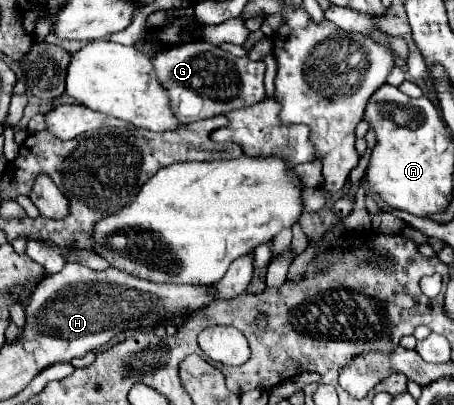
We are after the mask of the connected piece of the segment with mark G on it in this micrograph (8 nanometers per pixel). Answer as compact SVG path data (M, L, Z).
M191 42L167 50L159 50L153 58L159 82L171 96L171 110L183 122L191 124L201 118L227 114L235 108L245 108L265 100L263 76L265 62L253 62L247 56L237 58L209 42Z

